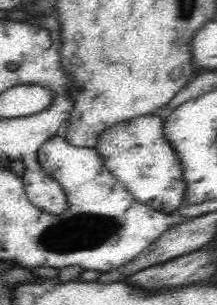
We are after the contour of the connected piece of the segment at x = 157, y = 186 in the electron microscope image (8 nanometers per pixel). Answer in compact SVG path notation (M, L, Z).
M163 113L144 114L106 128L94 150L102 157L106 169L122 182L136 202L164 214L172 214L186 204L182 165L165 137Z

